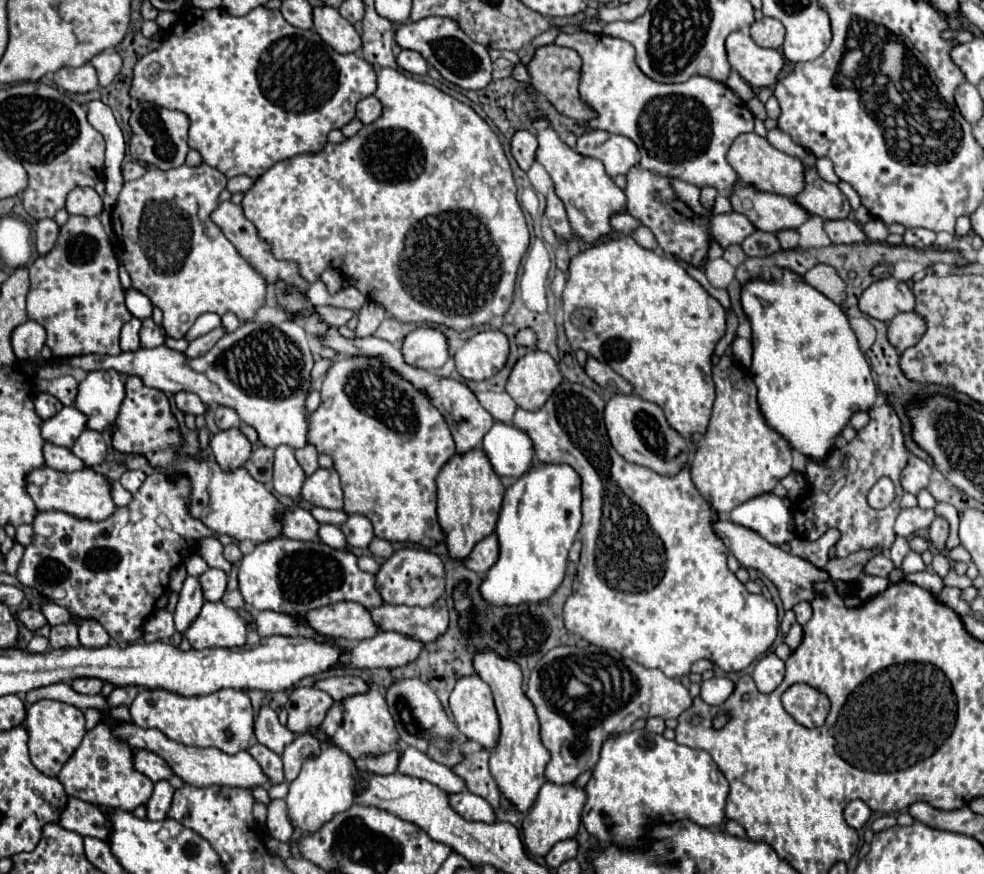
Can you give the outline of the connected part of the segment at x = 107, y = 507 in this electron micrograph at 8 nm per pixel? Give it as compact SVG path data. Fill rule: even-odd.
M50 467L34 469L26 479L26 491L36 503L38 511L62 511L76 519L90 519L90 521L104 521L116 511L116 505L112 501L112 485L108 477L96 473L90 467L72 473L54 471Z

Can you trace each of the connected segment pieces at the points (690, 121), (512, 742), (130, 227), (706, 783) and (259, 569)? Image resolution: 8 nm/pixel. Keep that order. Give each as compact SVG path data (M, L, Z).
M560 33L554 45L570 47L582 57L580 95L598 113L590 127L632 139L642 155L642 169L658 177L678 177L700 189L734 187L738 177L726 161L726 151L738 135L754 131L754 115L724 83L702 75L678 85L656 83L638 69L632 45L608 35Z
M478 653L474 661L476 673L482 681L486 681L492 689L496 711L500 715L500 741L490 757L490 773L500 789L500 793L522 813L526 813L540 791L540 787L546 783L544 769L550 761L548 749L540 741L540 725L534 711L534 705L528 701L528 697L522 691L522 673L520 667L514 661L504 661L496 657L496 653Z
M206 163L200 167L182 165L180 169L164 173L148 167L140 179L124 181L114 205L114 233L122 245L122 263L132 279L132 289L144 293L152 305L162 309L162 327L172 339L182 339L202 313L224 315L232 311L240 321L250 321L266 301L264 277L244 257L240 257L236 247L224 237L224 233L220 233L220 229L216 229L216 225L212 225L212 219L208 217L208 213L216 209L218 195L224 187L226 177Z
M646 729L628 731L604 743L600 761L586 783L588 801L582 823L602 847L612 843L626 851L644 849L650 845L648 833L656 823L690 819L700 827L718 827L724 821L728 791L726 777L706 751L678 745Z
M276 537L256 545L250 555L242 557L238 589L246 605L254 611L270 609L288 615L306 615L312 609L338 601L356 601L368 609L380 607L384 601L376 589L376 577L360 571L356 561L354 553L338 551L324 543Z

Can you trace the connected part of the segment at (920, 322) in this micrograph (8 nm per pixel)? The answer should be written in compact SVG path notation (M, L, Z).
M916 311L898 313L888 323L888 341L902 353L904 349L916 345L926 331L926 321Z

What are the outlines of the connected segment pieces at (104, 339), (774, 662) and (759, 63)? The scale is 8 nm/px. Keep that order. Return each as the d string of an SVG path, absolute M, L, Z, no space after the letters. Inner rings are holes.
M70 215L66 225L60 227L60 235L52 251L48 255L40 255L28 271L28 319L46 329L46 345L54 357L120 353L120 325L130 321L132 315L124 305L118 261L98 217Z
M768 653L756 663L752 677L760 693L770 693L784 679L784 661L778 659L774 653Z
M734 31L726 39L728 63L754 89L770 87L784 65L784 57L776 49L758 47L748 31Z

